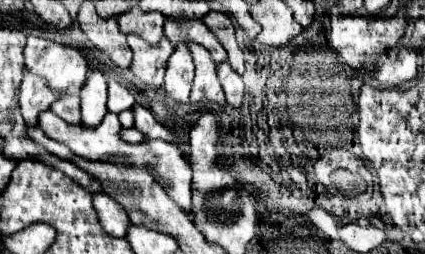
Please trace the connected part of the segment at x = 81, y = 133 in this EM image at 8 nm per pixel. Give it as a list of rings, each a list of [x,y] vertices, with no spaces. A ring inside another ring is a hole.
[[[46,110],[40,114],[40,122],[38,126],[44,130],[44,134],[52,140],[58,140],[58,142],[64,142],[76,156],[80,158],[86,158],[86,160],[110,160],[114,158],[114,162],[124,162],[128,166],[150,166],[152,162],[152,150],[150,150],[150,144],[148,140],[140,142],[140,144],[128,144],[120,138],[120,122],[118,122],[118,116],[108,112],[102,120],[100,126],[96,128],[82,128],[82,126],[70,126],[66,124],[60,116],[56,116],[54,112]]]

